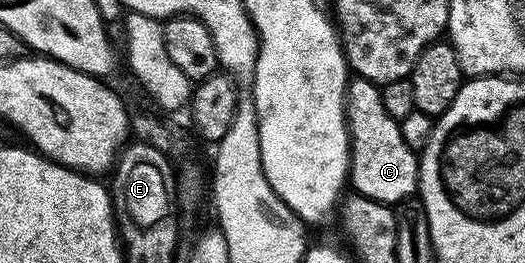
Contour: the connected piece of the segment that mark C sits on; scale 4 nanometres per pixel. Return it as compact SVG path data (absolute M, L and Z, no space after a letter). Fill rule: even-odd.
M358 78L350 81L347 90L347 129L351 131L350 183L365 199L390 206L403 206L420 195L420 157L407 145L399 129L400 121L385 110L378 84Z

